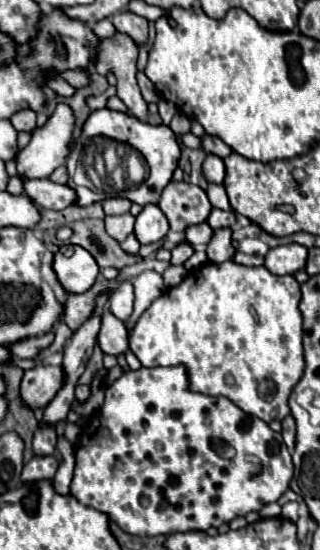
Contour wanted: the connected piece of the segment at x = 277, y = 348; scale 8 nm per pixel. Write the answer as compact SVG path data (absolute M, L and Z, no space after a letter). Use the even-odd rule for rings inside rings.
M224 261L224 263L206 263L204 267L200 267L198 271L192 271L184 277L184 281L176 287L166 289L158 299L152 301L152 305L140 315L140 319L136 321L136 325L130 329L128 341L130 341L130 351L140 359L140 363L144 367L174 367L174 365L184 365L188 371L188 381L190 381L190 391L196 393L204 393L204 395L224 395L228 397L234 405L238 405L244 413L250 413L254 417L260 417L262 421L270 423L274 419L282 421L288 413L288 395L294 389L294 385L302 379L304 373L304 353L303 353L303 317L298 309L300 303L300 285L292 275L272 275L266 267L246 267L246 265L238 265L236 261ZM228 375L232 377L232 383L228 383Z

